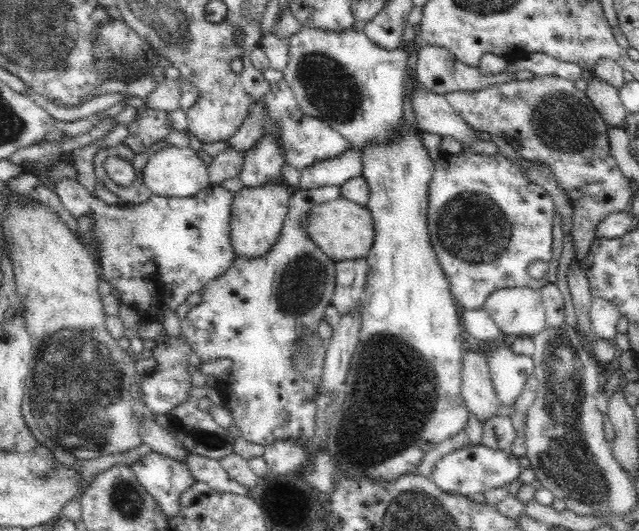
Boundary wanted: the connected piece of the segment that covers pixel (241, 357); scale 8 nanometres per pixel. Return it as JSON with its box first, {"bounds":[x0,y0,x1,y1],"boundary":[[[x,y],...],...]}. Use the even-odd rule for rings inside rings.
{"bounds":[179,186,341,450],"boundary":[[[324,186],[324,188],[310,188],[310,189],[299,189],[291,195],[289,199],[289,206],[286,218],[282,224],[282,228],[279,232],[278,238],[276,238],[274,244],[272,244],[270,251],[266,252],[265,256],[262,257],[244,257],[236,256],[234,263],[226,270],[222,272],[218,278],[210,281],[202,290],[201,302],[197,305],[192,306],[186,316],[180,320],[179,326],[181,327],[181,335],[192,345],[193,352],[200,356],[203,362],[210,362],[218,359],[230,359],[231,367],[227,377],[219,378],[215,389],[216,399],[220,404],[228,405],[230,408],[233,422],[236,422],[236,426],[242,430],[243,438],[248,442],[254,442],[254,444],[270,444],[272,440],[280,440],[289,438],[290,440],[297,440],[301,442],[306,450],[314,445],[314,437],[316,430],[316,410],[317,410],[317,398],[320,394],[319,385],[315,384],[313,380],[309,380],[302,376],[302,373],[295,368],[294,362],[294,350],[297,347],[298,342],[302,341],[302,338],[306,335],[310,337],[319,337],[317,328],[320,321],[323,320],[323,316],[326,307],[331,304],[335,290],[336,290],[336,279],[337,272],[335,268],[335,262],[330,259],[322,249],[318,248],[318,245],[310,238],[310,235],[305,229],[305,218],[309,215],[309,212],[319,204],[331,202],[341,198],[340,186]]]}

